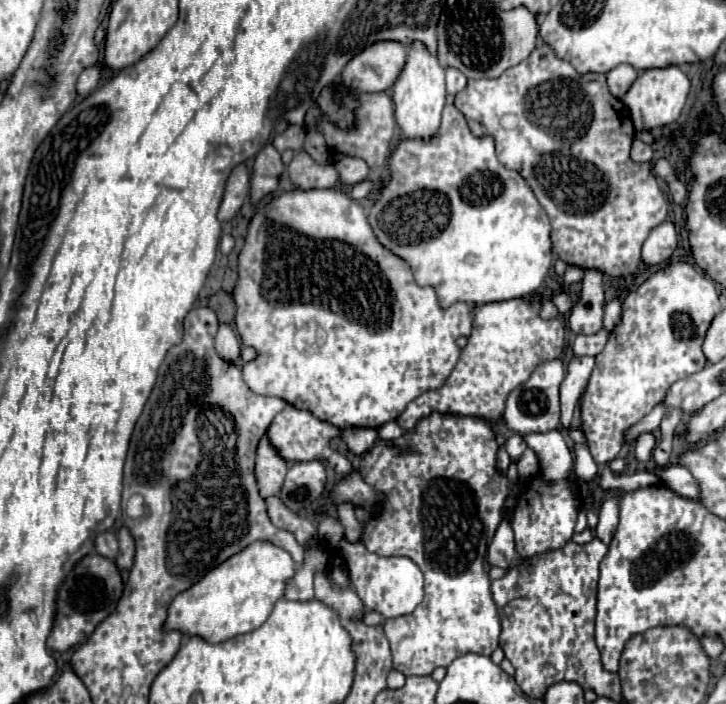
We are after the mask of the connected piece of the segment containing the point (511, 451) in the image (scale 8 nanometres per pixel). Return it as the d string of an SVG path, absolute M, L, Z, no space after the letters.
M514 434L505 442L504 447L511 460L518 461L527 448L527 444L525 443L523 436Z

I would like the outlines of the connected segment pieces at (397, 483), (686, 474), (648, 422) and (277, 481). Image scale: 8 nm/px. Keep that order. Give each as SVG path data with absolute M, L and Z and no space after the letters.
M431 415L423 419L411 433L393 441L407 451L391 451L391 447L375 447L371 455L361 459L361 475L375 489L385 493L383 509L373 513L363 529L361 541L371 553L389 557L405 555L413 559L425 575L425 599L417 609L403 617L393 617L383 623L393 653L393 667L405 677L431 675L437 667L447 667L455 655L467 651L489 657L499 647L501 623L489 591L487 539L495 535L503 519L503 503L511 493L509 479L495 469L497 441L491 423L477 417L445 417Z
M669 465L661 471L659 477L661 477L663 485L667 485L669 489L673 489L675 493L679 493L685 499L697 501L701 497L701 489L699 489L697 479L683 465Z
M665 405L655 407L649 415L645 415L645 417L641 419L641 423L637 423L637 425L635 425L635 427L627 433L627 441L633 441L639 433L645 433L645 431L655 431L655 429L659 427L661 419L665 417L665 413L667 413L667 407L665 407Z
M267 437L261 439L259 449L257 449L255 475L257 475L261 497L281 493L281 487L287 475L287 463L275 455L273 447L267 443Z

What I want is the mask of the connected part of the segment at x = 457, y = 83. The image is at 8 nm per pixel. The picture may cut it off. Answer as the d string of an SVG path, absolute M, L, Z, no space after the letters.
M447 69L447 93L459 93L465 85L467 85L467 77L461 71L455 69Z

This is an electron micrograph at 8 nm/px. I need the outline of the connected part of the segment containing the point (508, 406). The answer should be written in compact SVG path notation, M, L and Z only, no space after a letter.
M559 359L541 363L531 379L523 385L519 385L511 395L507 397L505 403L505 425L521 435L527 433L547 433L551 429L561 429L559 427L559 385L565 379L565 369Z

